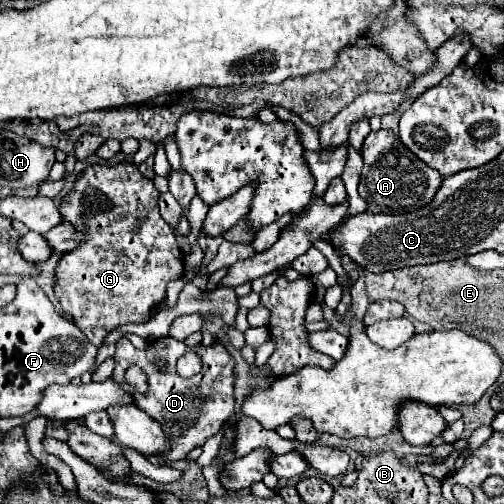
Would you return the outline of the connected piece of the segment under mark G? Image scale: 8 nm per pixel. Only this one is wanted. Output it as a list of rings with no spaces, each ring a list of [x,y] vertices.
[[[122,162],[118,166],[88,166],[74,182],[74,188],[72,192],[64,198],[62,206],[60,206],[60,214],[64,220],[72,222],[76,226],[78,232],[84,232],[88,234],[88,240],[84,240],[78,248],[74,248],[72,252],[64,254],[64,258],[58,262],[58,268],[56,268],[56,296],[62,304],[62,310],[72,314],[72,320],[76,322],[76,326],[88,336],[88,340],[94,344],[94,346],[102,346],[104,344],[104,338],[108,332],[112,332],[114,328],[122,326],[122,324],[130,324],[130,322],[148,322],[150,320],[150,310],[154,308],[154,304],[158,304],[164,296],[166,296],[166,284],[170,280],[178,280],[182,274],[184,274],[184,254],[176,242],[176,236],[174,232],[170,230],[170,226],[162,220],[160,212],[158,212],[158,198],[160,198],[160,192],[156,190],[154,182],[148,180],[146,176],[140,174],[140,170],[134,166],[134,164],[128,164],[128,162]]]

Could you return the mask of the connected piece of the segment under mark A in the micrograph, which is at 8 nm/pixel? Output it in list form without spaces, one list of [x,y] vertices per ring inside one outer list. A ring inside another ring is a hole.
[[[392,130],[370,132],[362,144],[364,170],[360,176],[360,196],[368,202],[368,212],[372,214],[406,214],[420,206],[426,206],[436,190],[440,188],[440,174],[430,166],[424,166]]]

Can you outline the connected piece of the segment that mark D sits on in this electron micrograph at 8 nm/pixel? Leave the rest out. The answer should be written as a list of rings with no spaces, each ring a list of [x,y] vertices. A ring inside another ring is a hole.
[[[166,336],[166,338],[158,338],[158,340],[150,342],[144,350],[140,350],[140,348],[134,348],[126,338],[120,338],[116,342],[114,360],[116,360],[116,368],[114,368],[112,376],[120,384],[126,384],[124,374],[134,364],[146,374],[148,392],[146,394],[134,392],[136,404],[140,410],[144,410],[148,416],[156,418],[164,426],[164,432],[168,434],[168,440],[172,442],[172,450],[168,450],[168,454],[164,454],[164,458],[168,462],[186,458],[192,448],[202,446],[234,414],[234,404],[236,404],[236,400],[234,400],[234,366],[236,366],[236,362],[228,354],[226,346],[222,346],[220,342],[214,342],[210,346],[198,344],[194,348],[188,348],[184,342]],[[188,350],[202,356],[204,368],[200,374],[196,374],[192,378],[182,378],[176,372],[176,360],[182,354],[186,354]],[[160,358],[168,360],[166,372],[158,372],[154,366],[154,362]]]

